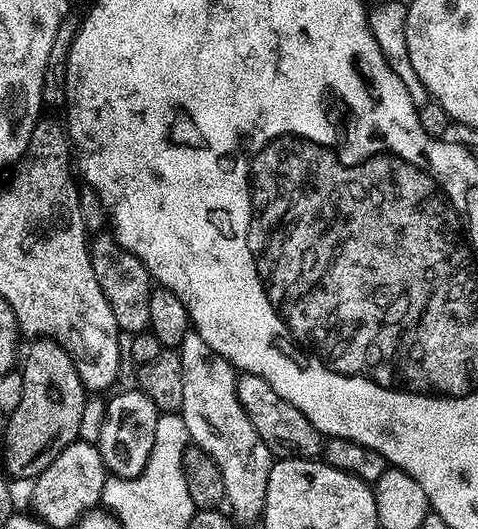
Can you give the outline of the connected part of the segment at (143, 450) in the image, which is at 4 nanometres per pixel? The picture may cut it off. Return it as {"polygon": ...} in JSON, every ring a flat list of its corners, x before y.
{"polygon":[[131,387,130,390,118,393,107,400,105,418,96,435,96,444,111,476,134,478,142,473,155,445,156,423,160,417,160,410,152,399,137,387]]}

